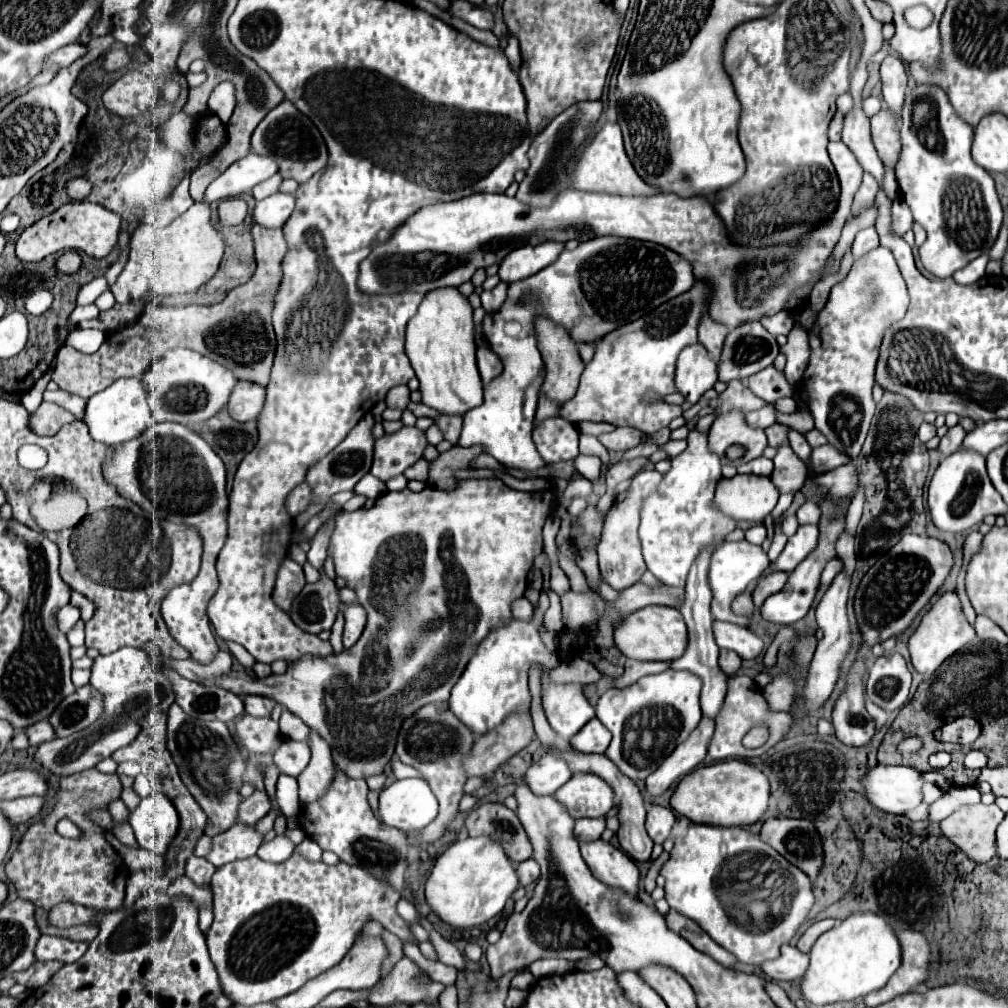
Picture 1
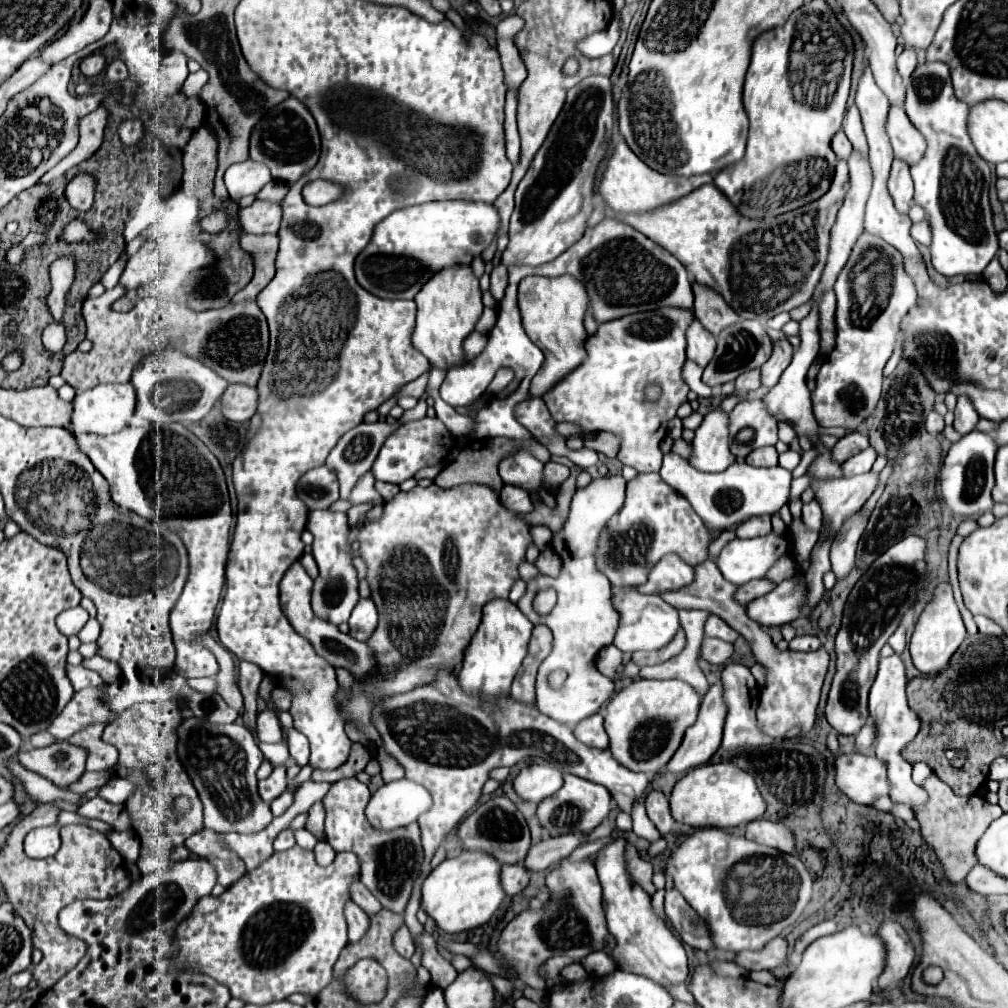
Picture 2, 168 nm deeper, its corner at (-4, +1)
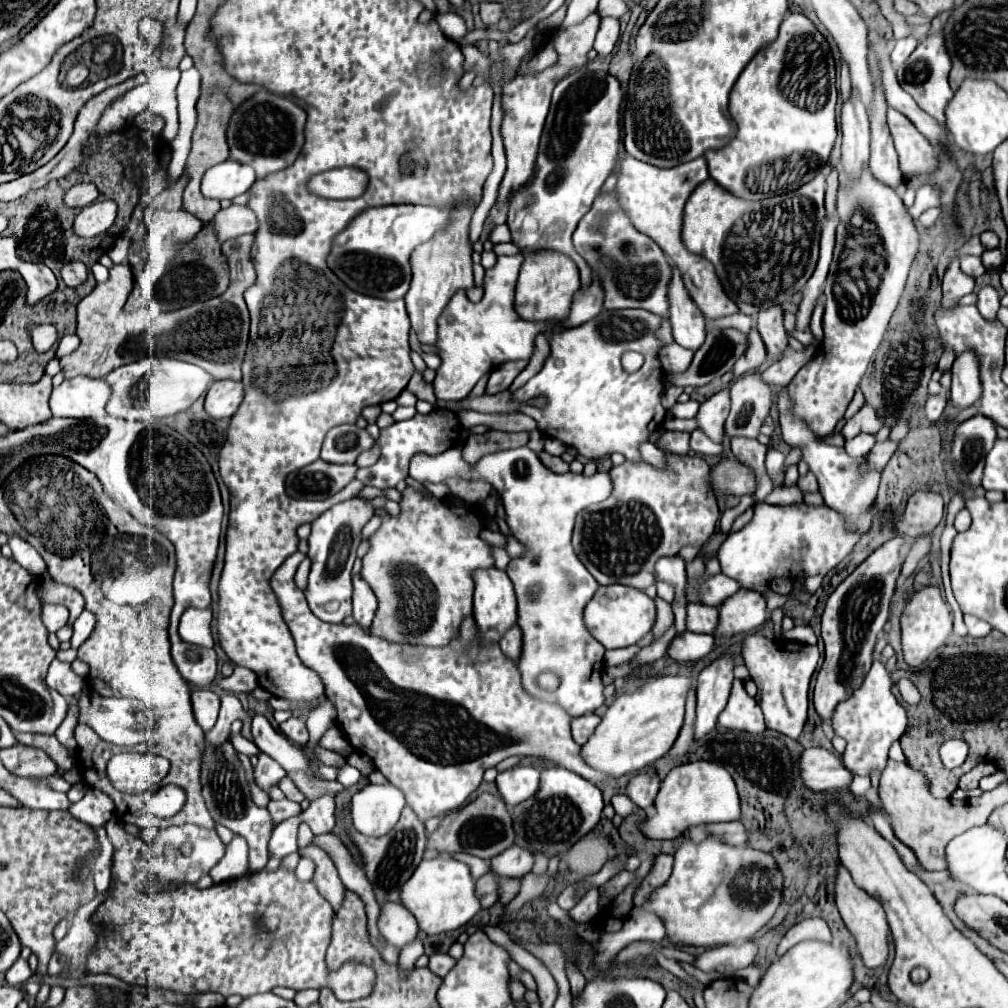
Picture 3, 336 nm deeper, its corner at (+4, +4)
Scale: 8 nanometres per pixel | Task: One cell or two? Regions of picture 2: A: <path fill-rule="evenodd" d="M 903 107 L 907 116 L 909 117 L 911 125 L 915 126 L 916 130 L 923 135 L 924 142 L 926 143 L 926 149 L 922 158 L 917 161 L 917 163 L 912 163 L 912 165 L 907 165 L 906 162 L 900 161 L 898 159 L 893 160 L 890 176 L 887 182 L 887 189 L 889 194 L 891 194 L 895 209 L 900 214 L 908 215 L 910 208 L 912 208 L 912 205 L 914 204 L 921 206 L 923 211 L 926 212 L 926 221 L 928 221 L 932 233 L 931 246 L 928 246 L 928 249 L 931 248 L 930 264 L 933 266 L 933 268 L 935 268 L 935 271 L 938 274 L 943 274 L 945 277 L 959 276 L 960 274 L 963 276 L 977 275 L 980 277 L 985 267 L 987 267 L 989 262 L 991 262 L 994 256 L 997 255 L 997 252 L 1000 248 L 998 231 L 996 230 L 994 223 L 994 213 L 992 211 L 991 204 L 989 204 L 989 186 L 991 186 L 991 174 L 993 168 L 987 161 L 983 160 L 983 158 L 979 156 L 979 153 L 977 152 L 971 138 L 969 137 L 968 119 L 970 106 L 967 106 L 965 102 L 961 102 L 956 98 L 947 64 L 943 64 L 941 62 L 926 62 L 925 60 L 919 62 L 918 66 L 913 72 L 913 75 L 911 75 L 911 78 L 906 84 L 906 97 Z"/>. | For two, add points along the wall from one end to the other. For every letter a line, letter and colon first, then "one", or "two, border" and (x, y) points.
A: two, border (909, 165), (909, 174), (913, 183), (911, 201), (913, 203)

